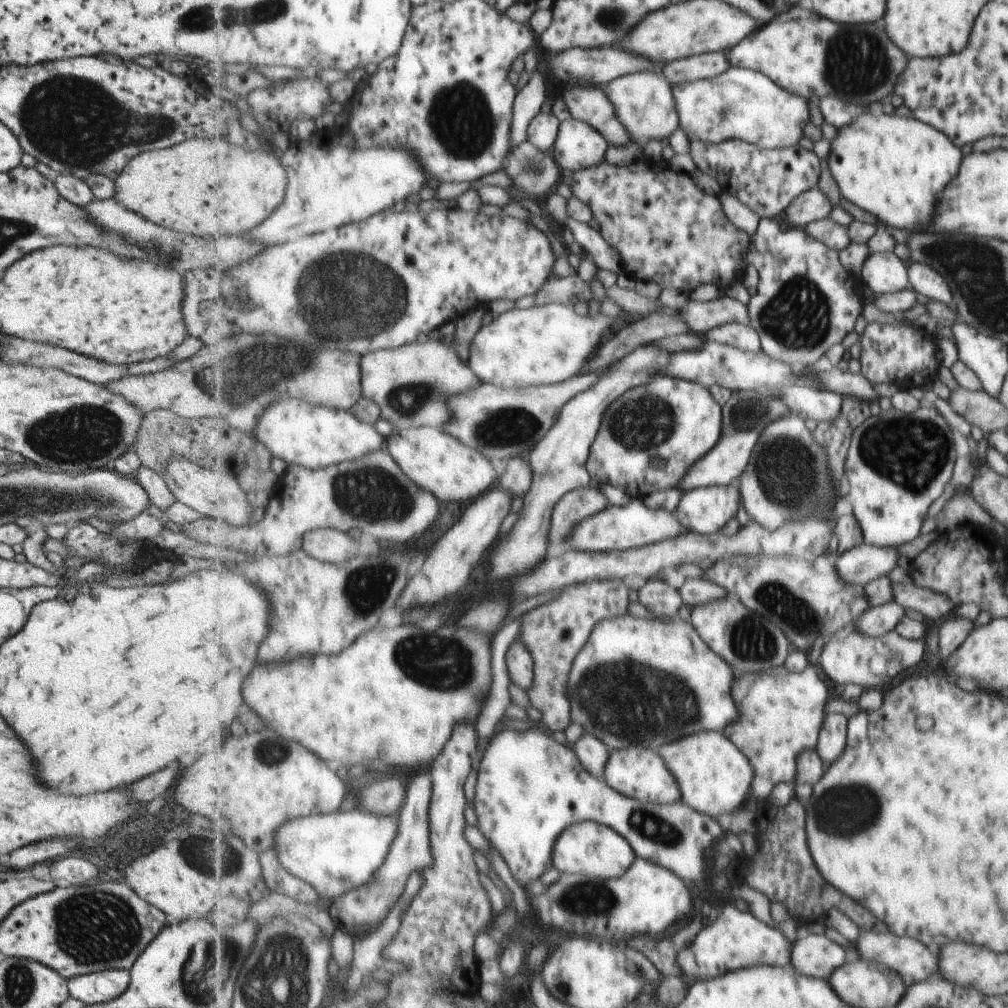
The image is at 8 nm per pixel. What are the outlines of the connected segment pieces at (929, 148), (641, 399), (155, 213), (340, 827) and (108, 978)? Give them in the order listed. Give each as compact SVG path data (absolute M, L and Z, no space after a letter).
M861 114L850 125L837 129L838 134L830 141L827 158L830 174L833 176L841 196L859 208L875 215L888 228L905 230L907 234L924 232L924 228L936 205L936 196L957 174L957 164L963 160L963 152L948 135L944 135L928 123L915 117L903 118L895 114Z
M667 374L659 375L650 383L636 386L633 390L628 390L617 402L613 402L613 406L609 406L609 410L605 412L605 418L603 418L601 423L601 432L597 433L596 441L590 450L588 471L593 479L597 479L601 483L609 483L622 488L633 500L644 499L651 493L678 488L678 482L685 476L685 473L688 473L688 470L702 456L708 455L708 452L712 451L712 448L720 441L723 429L724 411L722 410L722 405L716 401L708 387L703 386L699 382L680 379Z
M195 137L181 141L173 146L164 149L144 150L136 154L128 160L126 165L117 173L117 176L112 180L113 193L111 198L114 199L125 210L134 212L137 216L144 218L151 224L156 224L161 228L173 230L183 234L193 236L241 236L243 232L251 230L253 226L257 226L259 222L263 222L267 216L271 216L278 209L279 204L282 204L285 198L285 190L287 190L287 174L285 168L281 166L281 158L275 158L273 154L265 152L265 150L249 150L249 148L239 148L233 144L227 144L225 140L213 140L212 137Z
M363 810L327 813L294 818L276 830L276 851L282 865L297 878L302 879L309 890L333 900L369 883L392 849L399 834L397 817L377 818L367 816Z
M105 969L66 979L69 994L84 1005L101 1004L117 998L130 979L127 969Z

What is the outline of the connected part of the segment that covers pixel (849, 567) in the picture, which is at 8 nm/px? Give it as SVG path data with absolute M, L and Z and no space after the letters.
M863 543L861 546L839 553L835 561L837 574L850 585L865 586L884 576L899 557L896 547L878 547Z

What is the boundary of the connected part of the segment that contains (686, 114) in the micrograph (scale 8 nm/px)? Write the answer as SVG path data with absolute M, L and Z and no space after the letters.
M741 66L733 67L716 77L673 83L672 89L679 113L680 129L689 139L699 139L710 145L719 145L720 142L735 138L759 145L762 149L797 145L801 136L804 136L804 126L809 122L809 102L816 102L816 99L806 99L785 90L761 71Z

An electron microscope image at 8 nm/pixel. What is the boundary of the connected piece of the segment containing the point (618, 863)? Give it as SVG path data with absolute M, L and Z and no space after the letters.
M581 821L564 830L556 840L552 859L559 873L583 873L607 880L628 871L637 858L636 851L624 835L595 821Z

